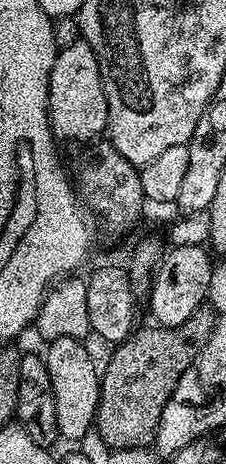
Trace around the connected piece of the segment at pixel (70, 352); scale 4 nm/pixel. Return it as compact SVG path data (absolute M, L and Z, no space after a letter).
M53 338L46 343L47 372L53 408L56 409L59 438L75 442L92 429L95 420L95 411L99 409L100 371L95 370L95 362L91 359L89 351L83 347L84 343L77 338Z

